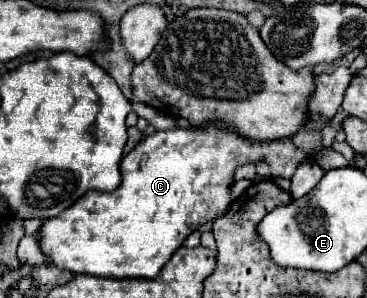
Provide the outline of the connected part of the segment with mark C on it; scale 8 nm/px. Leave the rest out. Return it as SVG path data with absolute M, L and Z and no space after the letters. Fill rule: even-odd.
M207 122L199 128L157 130L155 134L143 138L127 156L123 156L123 182L117 190L87 192L85 198L75 202L75 206L69 206L63 214L45 220L39 242L51 264L67 268L73 274L101 278L155 278L169 262L171 254L181 248L185 238L197 230L199 224L217 220L229 210L233 202L231 186L235 182L235 168L265 160L271 168L271 178L291 180L295 168L307 158L307 152L297 148L291 138L275 142L249 142L223 122Z

